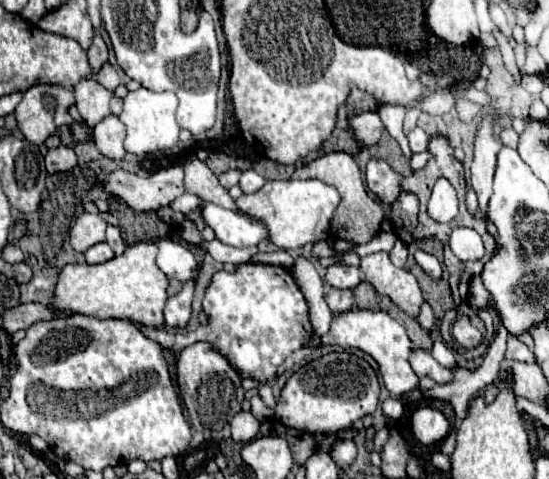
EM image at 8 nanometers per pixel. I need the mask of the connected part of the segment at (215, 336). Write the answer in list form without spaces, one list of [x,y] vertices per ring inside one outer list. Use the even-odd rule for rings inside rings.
[[[241,263],[241,265],[235,267],[233,273],[217,271],[211,277],[211,283],[205,291],[203,311],[209,317],[209,321],[207,321],[207,325],[199,325],[195,331],[185,331],[185,333],[173,333],[171,335],[167,329],[145,327],[141,323],[133,323],[133,325],[141,327],[141,331],[145,331],[145,335],[149,335],[149,339],[157,339],[157,343],[161,343],[161,347],[173,349],[173,351],[183,351],[185,347],[189,347],[189,343],[199,343],[199,341],[213,343],[213,347],[217,347],[217,351],[221,351],[221,355],[225,355],[225,359],[229,359],[229,363],[233,363],[233,367],[237,367],[237,373],[241,377],[251,377],[259,383],[273,381],[277,377],[279,365],[293,351],[307,345],[309,339],[313,337],[313,327],[309,323],[305,297],[299,289],[297,281],[293,279],[291,271],[287,267],[279,267],[279,265]]]

